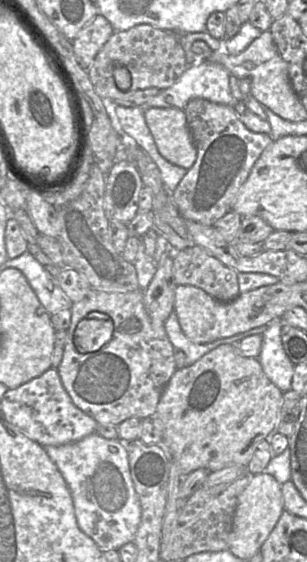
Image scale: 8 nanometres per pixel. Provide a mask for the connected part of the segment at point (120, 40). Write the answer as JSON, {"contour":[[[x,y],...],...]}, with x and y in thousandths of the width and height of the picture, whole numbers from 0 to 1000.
{"contour":[[[453,43],[417,53],[375,55],[316,94],[283,130],[313,165],[342,180],[375,180],[407,171],[407,162],[550,157],[586,139],[609,119],[603,93],[580,62],[502,50],[485,43]]]}

